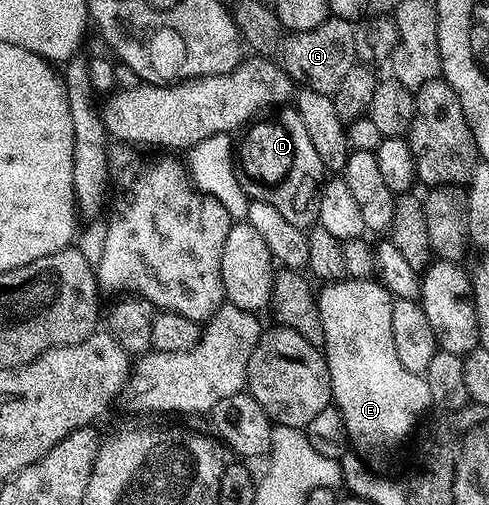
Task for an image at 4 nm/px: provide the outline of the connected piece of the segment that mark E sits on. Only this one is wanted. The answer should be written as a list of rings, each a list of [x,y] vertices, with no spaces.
[[[336,279],[326,282],[319,289],[317,300],[319,310],[321,311],[321,327],[325,327],[325,356],[327,366],[329,367],[329,375],[331,376],[331,395],[333,404],[336,409],[341,411],[341,415],[345,419],[345,427],[347,428],[348,442],[353,446],[354,452],[362,457],[363,461],[372,463],[372,461],[383,461],[407,436],[411,433],[411,428],[419,421],[419,416],[426,409],[432,408],[431,396],[429,395],[429,383],[425,383],[422,373],[414,373],[413,371],[405,371],[405,367],[401,367],[401,359],[397,359],[397,347],[393,347],[393,298],[391,292],[380,285],[375,279]]]

